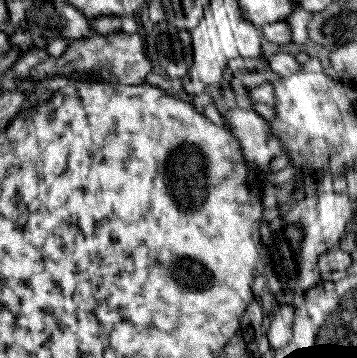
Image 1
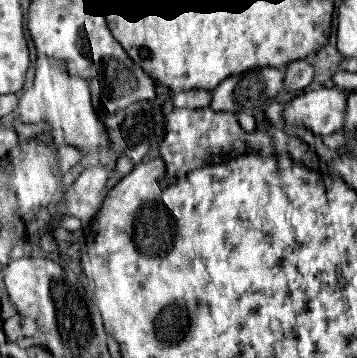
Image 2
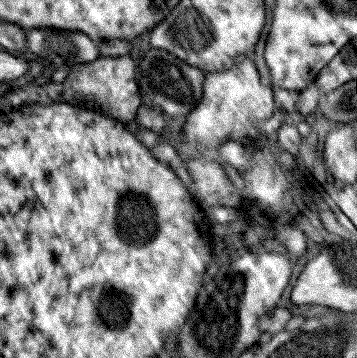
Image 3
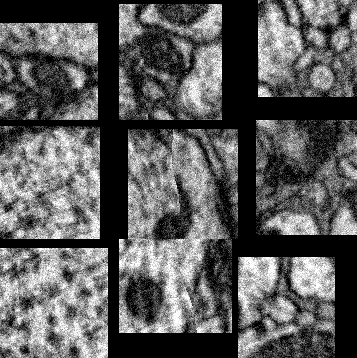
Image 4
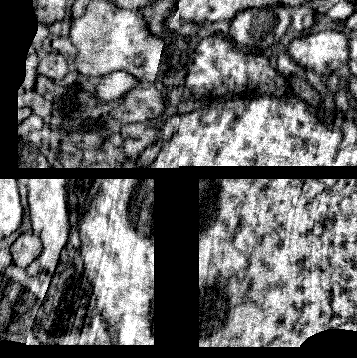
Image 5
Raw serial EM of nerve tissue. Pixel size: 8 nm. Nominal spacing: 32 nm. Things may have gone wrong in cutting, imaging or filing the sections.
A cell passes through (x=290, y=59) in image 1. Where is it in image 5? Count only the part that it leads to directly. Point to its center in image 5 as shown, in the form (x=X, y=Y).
(x=53, y=67)

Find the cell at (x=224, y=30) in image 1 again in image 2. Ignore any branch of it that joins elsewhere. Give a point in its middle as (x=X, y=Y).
(x=63, y=102)

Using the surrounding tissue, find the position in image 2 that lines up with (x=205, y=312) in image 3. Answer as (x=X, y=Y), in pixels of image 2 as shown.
(x=85, y=312)

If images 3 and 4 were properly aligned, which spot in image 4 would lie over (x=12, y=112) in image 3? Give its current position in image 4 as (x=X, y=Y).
(x=1, y=138)

